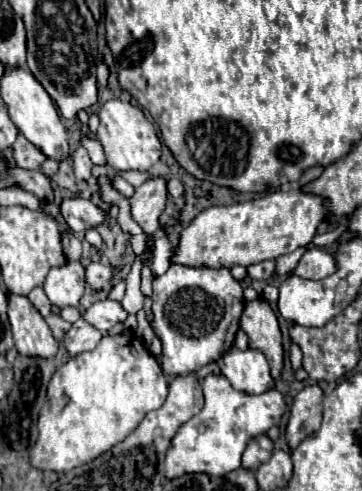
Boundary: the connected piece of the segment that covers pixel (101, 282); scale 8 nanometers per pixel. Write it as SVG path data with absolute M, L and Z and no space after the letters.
M92 263L90 267L86 267L86 285L94 291L108 291L112 285L114 275L120 271L122 267L112 267L112 265L102 265L102 263Z

